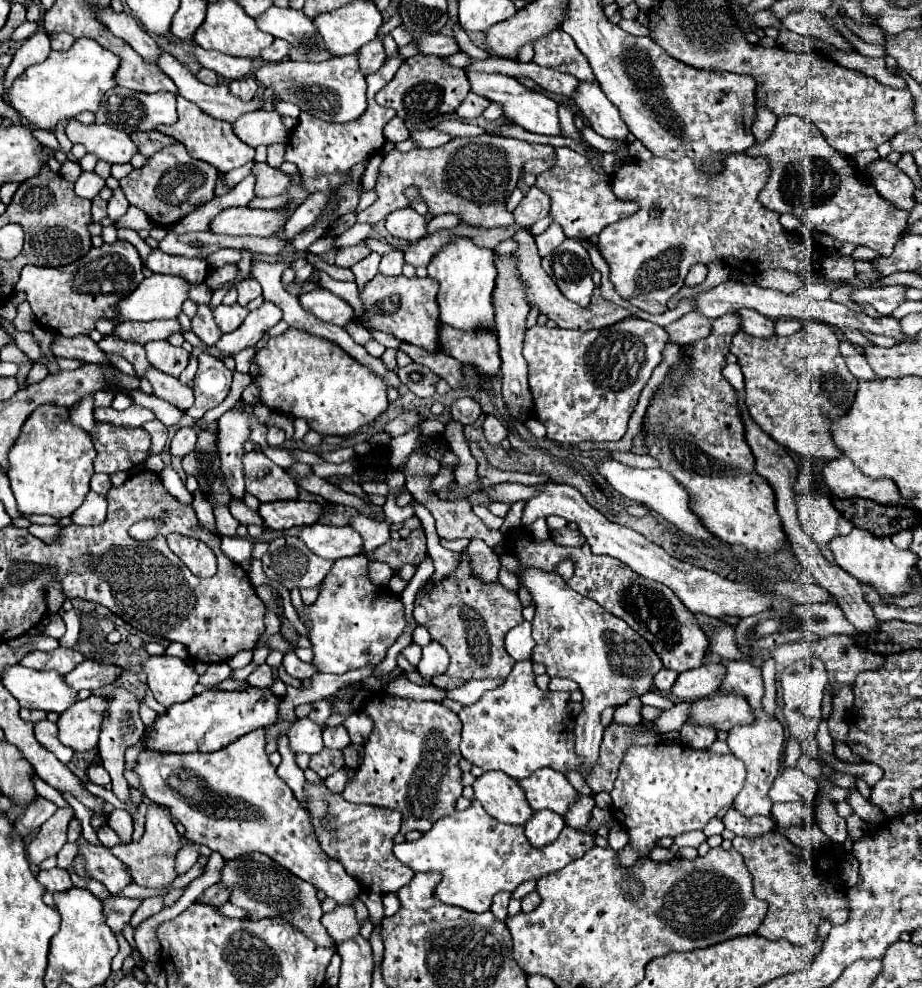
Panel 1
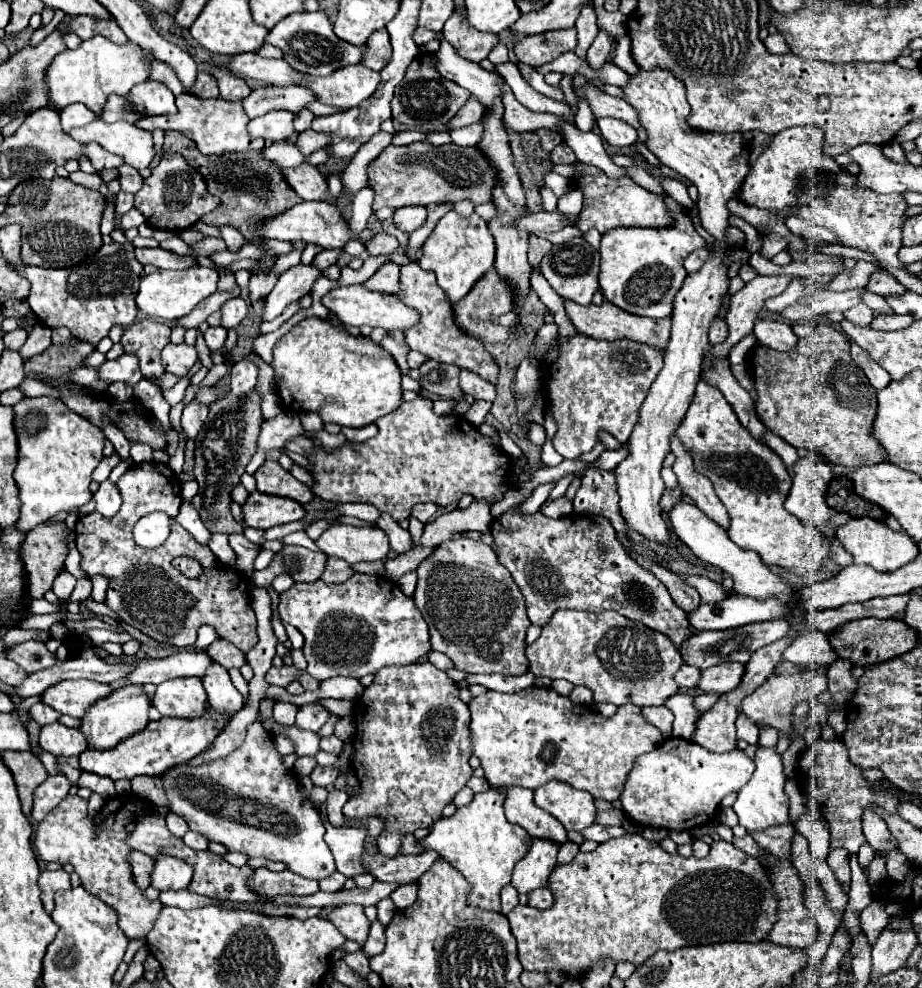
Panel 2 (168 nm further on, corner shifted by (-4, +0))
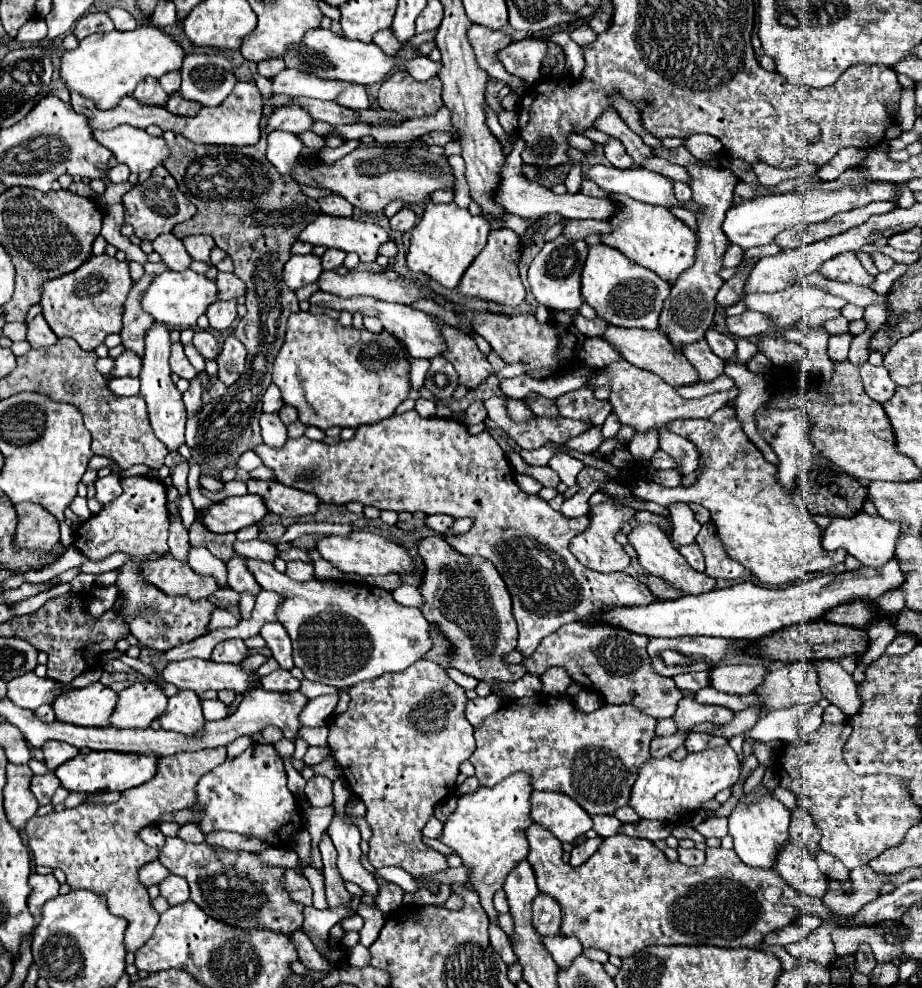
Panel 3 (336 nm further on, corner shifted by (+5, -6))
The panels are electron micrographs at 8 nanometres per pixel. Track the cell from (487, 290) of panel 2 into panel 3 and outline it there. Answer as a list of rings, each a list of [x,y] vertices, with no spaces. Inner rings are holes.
[[[501,228],[497,232],[491,230],[487,246],[481,250],[481,256],[473,260],[473,264],[467,268],[465,276],[461,278],[459,292],[499,304],[521,304],[525,300],[525,288],[519,280],[519,268],[517,268],[519,260],[521,260],[519,236],[509,228]]]

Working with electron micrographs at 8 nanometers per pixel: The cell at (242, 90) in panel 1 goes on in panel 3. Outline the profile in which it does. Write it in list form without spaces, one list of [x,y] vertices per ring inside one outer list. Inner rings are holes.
[[[223,52],[185,56],[181,78],[177,94],[201,106],[219,106],[237,84],[231,60]]]

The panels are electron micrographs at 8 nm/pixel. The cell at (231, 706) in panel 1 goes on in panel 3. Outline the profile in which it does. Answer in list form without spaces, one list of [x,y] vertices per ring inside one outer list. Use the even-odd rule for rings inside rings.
[[[89,752],[79,754],[73,760],[61,764],[55,774],[61,780],[61,786],[69,792],[99,794],[99,792],[125,792],[147,780],[157,772],[157,756],[137,756],[137,754],[119,754],[119,752]]]

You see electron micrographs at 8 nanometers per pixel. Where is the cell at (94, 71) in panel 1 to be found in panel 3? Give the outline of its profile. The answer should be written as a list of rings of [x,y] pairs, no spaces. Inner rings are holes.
[[[137,26],[133,32],[113,30],[113,32],[105,32],[105,34],[91,34],[85,40],[81,40],[81,44],[75,50],[63,52],[61,80],[65,82],[65,86],[69,90],[77,90],[79,94],[95,100],[99,104],[99,108],[113,108],[117,104],[117,100],[121,100],[127,94],[133,94],[135,86],[145,76],[161,78],[167,72],[179,70],[183,58],[185,58],[183,48],[167,32],[163,32],[163,30],[155,28],[155,26]]]

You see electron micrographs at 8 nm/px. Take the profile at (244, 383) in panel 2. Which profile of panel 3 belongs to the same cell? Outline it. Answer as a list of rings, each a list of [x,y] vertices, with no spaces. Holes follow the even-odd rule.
[[[231,332],[225,338],[223,350],[221,350],[219,358],[217,358],[217,364],[219,364],[219,380],[225,382],[227,386],[231,386],[241,376],[241,372],[245,370],[245,356],[247,356],[245,346]]]

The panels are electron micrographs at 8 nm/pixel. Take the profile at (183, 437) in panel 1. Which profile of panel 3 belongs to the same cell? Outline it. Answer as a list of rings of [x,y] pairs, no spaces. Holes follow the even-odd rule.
[[[195,376],[191,380],[191,384],[189,384],[189,390],[183,392],[183,402],[185,402],[185,408],[187,408],[187,416],[193,416],[199,410],[199,406],[201,406],[201,390],[203,390],[201,380],[199,380],[199,376]]]

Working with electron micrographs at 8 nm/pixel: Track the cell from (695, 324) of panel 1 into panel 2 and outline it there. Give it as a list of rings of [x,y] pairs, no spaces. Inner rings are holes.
[[[720,316],[714,318],[714,322],[712,322],[712,326],[710,326],[710,344],[718,344],[718,342],[726,340],[726,336],[728,336],[726,322],[724,322]]]

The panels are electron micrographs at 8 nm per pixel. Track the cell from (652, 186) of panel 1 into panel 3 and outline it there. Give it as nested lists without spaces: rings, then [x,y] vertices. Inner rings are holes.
[[[607,244],[589,248],[589,256],[581,272],[583,302],[589,304],[597,316],[611,326],[655,330],[665,296],[669,296],[669,292],[671,286],[665,284],[665,280],[661,280],[655,272],[631,262],[619,250],[609,248]]]

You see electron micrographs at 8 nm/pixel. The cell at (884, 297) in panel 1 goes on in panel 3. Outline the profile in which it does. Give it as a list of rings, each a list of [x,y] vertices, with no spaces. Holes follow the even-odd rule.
[[[743,312],[739,316],[729,316],[725,320],[727,330],[737,338],[757,338],[763,334],[775,334],[771,320],[759,312]]]

